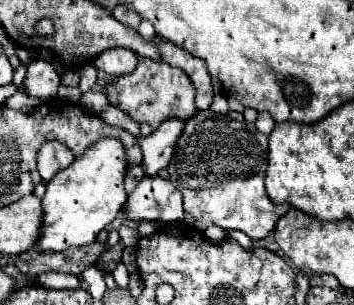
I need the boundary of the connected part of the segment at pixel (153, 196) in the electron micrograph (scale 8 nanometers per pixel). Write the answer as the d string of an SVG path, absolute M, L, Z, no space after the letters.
M145 177L125 203L125 215L129 221L155 221L181 223L183 201L181 193L173 189L171 181L161 177Z

